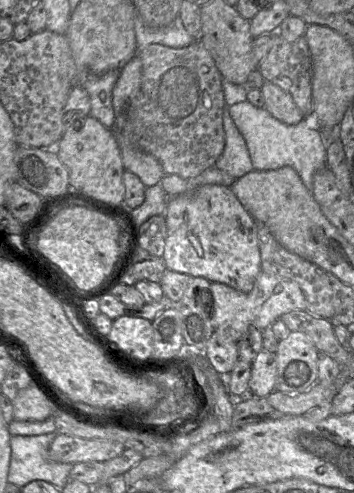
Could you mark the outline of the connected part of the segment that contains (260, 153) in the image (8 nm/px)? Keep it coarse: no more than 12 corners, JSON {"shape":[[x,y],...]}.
{"shape":[[229,106],[254,170],[294,168],[312,191],[327,166],[322,132]]}

